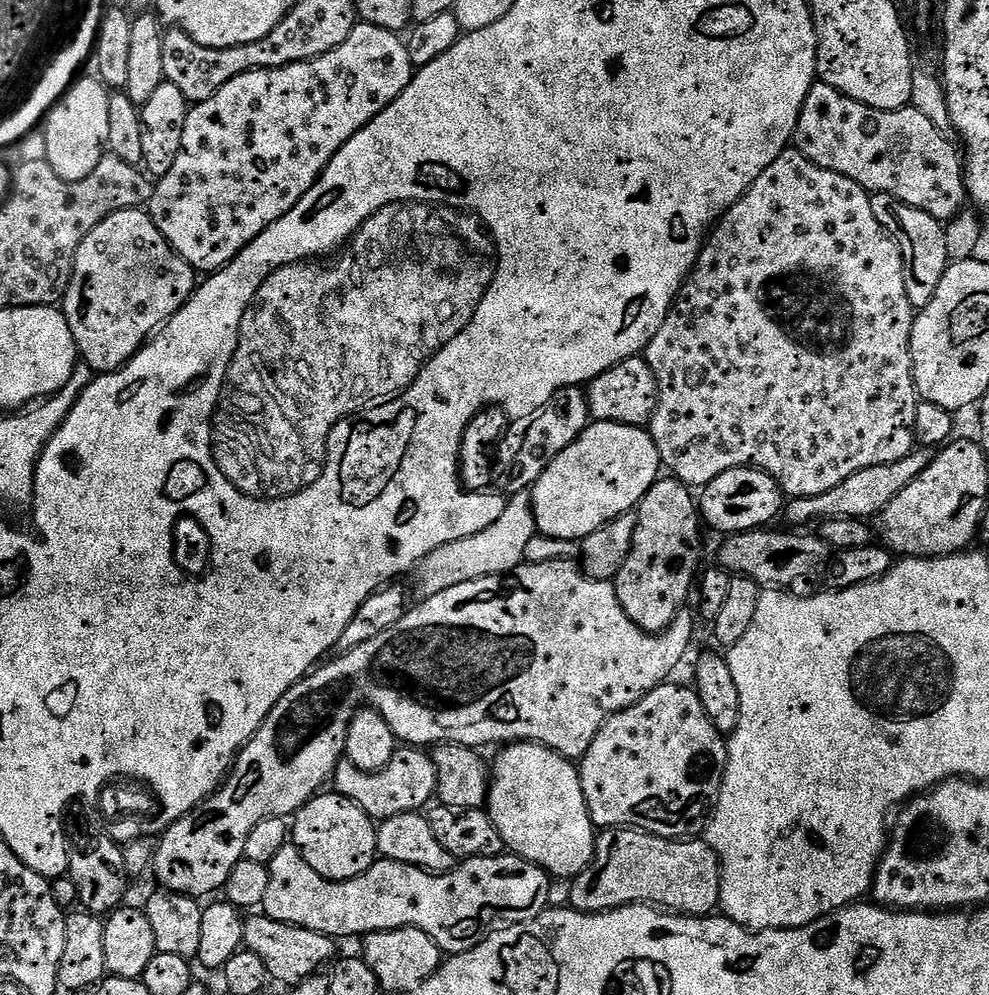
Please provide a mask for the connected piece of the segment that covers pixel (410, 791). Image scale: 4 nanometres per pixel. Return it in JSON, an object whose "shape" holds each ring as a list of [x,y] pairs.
{"shape":[[[400,746],[394,758],[390,758],[390,762],[380,772],[358,770],[358,766],[341,762],[334,773],[334,788],[339,795],[355,802],[374,822],[389,820],[394,818],[394,814],[420,812],[433,803],[436,795],[436,767],[427,751],[416,746]]]}

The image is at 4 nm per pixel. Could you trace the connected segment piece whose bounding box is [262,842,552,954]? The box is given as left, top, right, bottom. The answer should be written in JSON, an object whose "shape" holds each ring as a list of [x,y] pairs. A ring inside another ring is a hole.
{"shape":[[[291,842],[284,844],[282,850],[274,854],[268,863],[268,873],[270,887],[266,890],[262,912],[278,922],[302,926],[306,930],[321,932],[333,938],[363,938],[371,932],[417,928],[422,930],[422,934],[430,934],[430,938],[444,954],[468,952],[481,944],[497,926],[521,924],[542,915],[548,908],[548,891],[552,885],[544,869],[511,854],[462,860],[448,872],[438,873],[380,858],[358,878],[323,880],[314,870],[310,870],[306,858],[302,858],[300,851]]]}

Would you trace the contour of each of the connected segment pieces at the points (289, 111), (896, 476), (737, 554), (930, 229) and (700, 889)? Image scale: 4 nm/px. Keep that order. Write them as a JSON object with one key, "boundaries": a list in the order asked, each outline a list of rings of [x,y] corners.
{"boundaries":[[[[360,22],[350,34],[350,38],[346,42],[342,42],[342,46],[334,46],[334,50],[330,50],[318,58],[291,64],[285,68],[263,68],[257,72],[247,72],[226,82],[226,86],[222,86],[222,90],[218,90],[218,94],[214,94],[214,98],[189,107],[186,130],[182,130],[182,150],[178,154],[178,158],[174,158],[174,166],[170,166],[170,174],[159,177],[155,181],[152,199],[146,205],[146,211],[151,216],[154,226],[158,226],[158,230],[166,238],[168,245],[190,267],[196,269],[197,273],[211,274],[220,271],[247,244],[254,242],[254,238],[258,238],[258,234],[262,234],[270,225],[278,222],[278,218],[285,216],[315,186],[317,180],[328,168],[328,163],[334,158],[334,154],[338,154],[338,150],[342,150],[342,146],[346,142],[350,142],[350,138],[354,138],[354,134],[358,134],[358,130],[362,130],[362,126],[366,126],[379,112],[386,110],[386,106],[390,106],[390,102],[394,102],[394,98],[398,98],[398,94],[402,94],[402,90],[406,90],[413,75],[414,67],[410,60],[407,43],[397,33],[382,30],[382,26],[370,26]]],[[[914,450],[898,462],[886,462],[886,466],[866,466],[866,470],[850,474],[846,482],[834,486],[834,490],[826,490],[826,494],[789,499],[782,512],[783,519],[792,523],[789,525],[800,526],[796,524],[808,524],[811,520],[823,522],[854,518],[867,521],[875,518],[882,510],[886,510],[886,506],[890,506],[890,502],[894,502],[894,498],[898,498],[898,494],[902,494],[902,490],[906,490],[906,486],[910,486],[910,482],[914,482],[914,478],[918,478],[918,474],[922,474],[922,470],[926,470],[933,459],[931,451]]],[[[757,530],[755,532],[738,532],[727,537],[728,540],[720,548],[719,567],[732,576],[745,576],[762,586],[775,586],[784,590],[795,580],[808,576],[820,568],[824,560],[826,545],[819,535],[799,536],[799,531],[768,532],[772,530]]],[[[881,192],[872,196],[872,209],[874,218],[878,218],[878,222],[896,239],[902,250],[906,294],[913,309],[925,308],[930,298],[934,298],[934,290],[938,290],[938,282],[942,282],[942,274],[946,274],[950,263],[946,250],[945,225],[930,214]]],[[[605,828],[597,835],[596,852],[588,864],[586,871],[575,877],[572,886],[571,907],[578,912],[609,912],[615,908],[621,908],[627,904],[651,904],[661,910],[667,910],[673,914],[682,916],[711,916],[720,908],[720,858],[716,851],[703,839],[689,838],[686,840],[667,840],[661,836],[655,836],[649,832],[642,832],[639,828]]]]}

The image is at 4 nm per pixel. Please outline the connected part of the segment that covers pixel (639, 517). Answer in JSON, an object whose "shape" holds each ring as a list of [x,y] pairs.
{"shape":[[[675,478],[657,479],[654,486],[640,500],[636,512],[636,529],[634,542],[626,562],[622,562],[622,570],[618,570],[614,581],[618,602],[622,602],[622,610],[642,630],[647,632],[665,632],[674,622],[681,608],[689,603],[688,591],[693,591],[694,581],[698,576],[700,564],[700,528],[702,517],[697,497],[693,489]]]}

